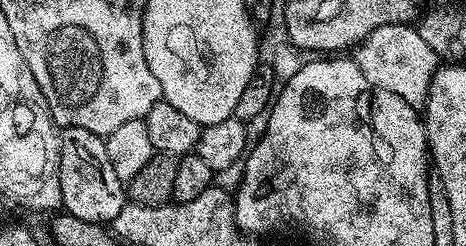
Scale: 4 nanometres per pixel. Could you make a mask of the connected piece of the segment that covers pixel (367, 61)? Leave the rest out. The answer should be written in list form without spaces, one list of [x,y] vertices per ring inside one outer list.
[[[411,24],[379,26],[356,46],[353,59],[372,85],[390,90],[418,110],[425,105],[433,73],[439,67],[439,57],[431,50],[431,46],[419,37],[416,27]]]

